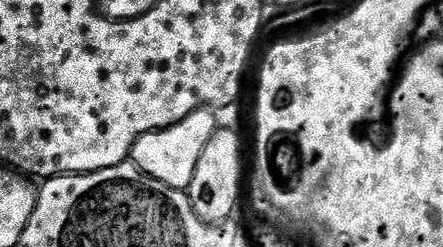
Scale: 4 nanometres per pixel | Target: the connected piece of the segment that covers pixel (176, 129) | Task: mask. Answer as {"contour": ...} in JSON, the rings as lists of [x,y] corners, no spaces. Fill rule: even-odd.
{"contour":[[[210,108],[197,109],[171,127],[143,135],[133,148],[132,164],[138,165],[144,173],[151,175],[151,179],[167,183],[169,189],[188,190],[191,179],[195,179],[195,167],[199,167],[199,155],[203,155],[203,147],[211,143],[218,131],[217,117],[218,114]]]}

